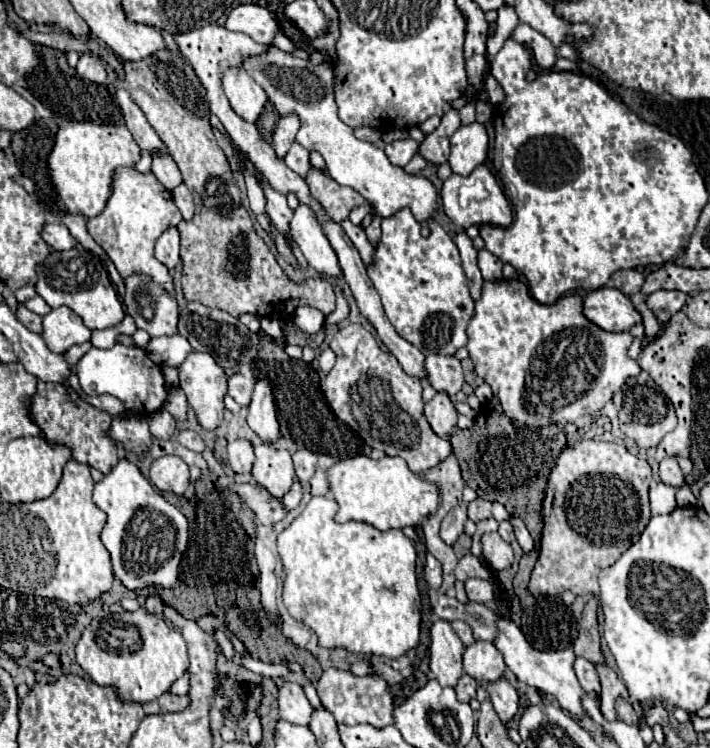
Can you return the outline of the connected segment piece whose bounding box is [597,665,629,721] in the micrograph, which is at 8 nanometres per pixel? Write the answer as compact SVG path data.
M597 665L599 671L599 679L601 679L601 713L607 721L615 721L617 719L617 697L629 699L627 687L621 683L621 679L607 667L607 665Z

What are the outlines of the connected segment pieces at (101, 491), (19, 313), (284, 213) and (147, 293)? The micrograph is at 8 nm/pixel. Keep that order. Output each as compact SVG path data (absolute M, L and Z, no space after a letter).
M119 459L111 473L95 485L93 503L107 515L101 529L101 541L111 555L113 575L121 585L127 591L177 587L181 549L183 553L187 549L189 525L185 515L153 489L153 485L141 475L139 467L127 459Z
M17 305L17 311L15 311L15 317L19 317L19 321L27 327L27 329L31 329L31 331L35 331L35 333L41 333L41 317L37 315L37 313L31 313L25 305Z
M263 181L263 191L265 191L265 197L267 197L267 213L271 217L271 223L275 225L275 229L283 237L287 237L289 235L289 223L291 223L293 211L289 209L285 195L277 193L275 189L271 189L271 185L267 181Z
M143 277L125 279L125 311L151 337L177 333L177 301Z

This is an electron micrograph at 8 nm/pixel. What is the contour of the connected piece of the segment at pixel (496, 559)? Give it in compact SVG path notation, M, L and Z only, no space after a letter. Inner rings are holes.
M485 533L481 537L481 547L483 547L483 559L495 569L507 569L513 563L513 551L511 545L505 543L499 533Z

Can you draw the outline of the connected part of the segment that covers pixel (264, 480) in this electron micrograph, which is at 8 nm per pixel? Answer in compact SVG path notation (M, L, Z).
M259 443L255 445L255 457L257 461L253 465L253 479L267 487L271 495L283 497L295 477L289 451L279 451L269 443Z

